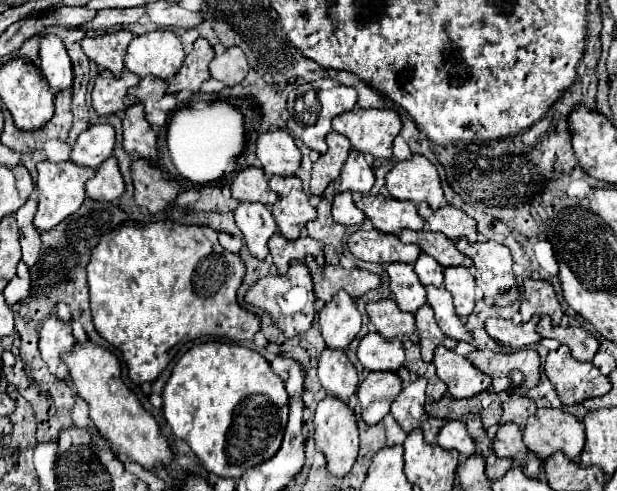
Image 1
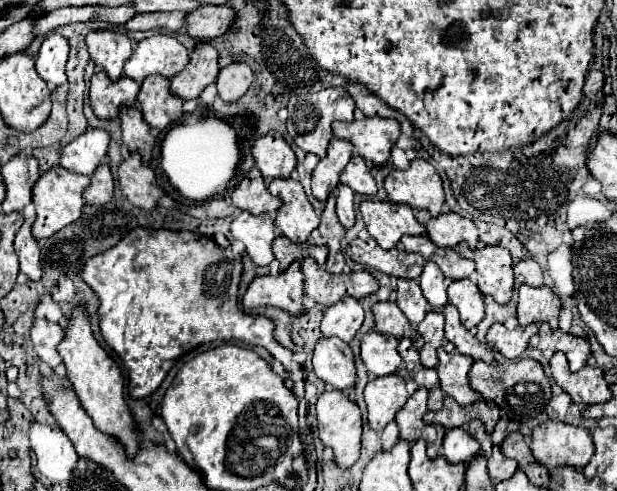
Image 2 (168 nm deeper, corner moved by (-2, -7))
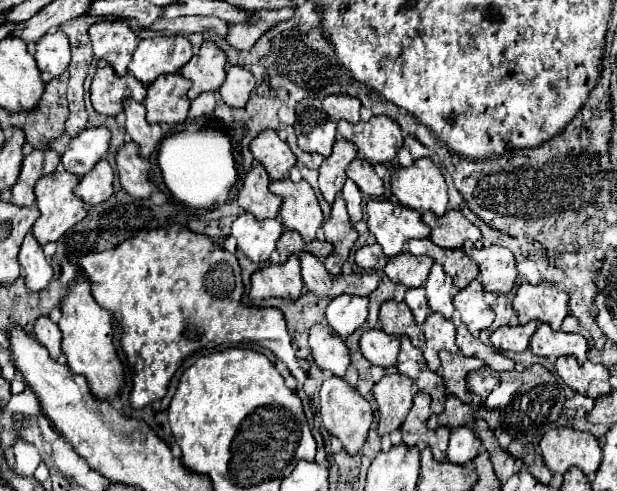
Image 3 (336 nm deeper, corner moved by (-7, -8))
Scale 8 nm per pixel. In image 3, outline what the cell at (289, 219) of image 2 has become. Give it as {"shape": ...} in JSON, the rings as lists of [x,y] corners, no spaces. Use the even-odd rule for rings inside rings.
{"shape":[[[274,180],[270,182],[270,190],[282,196],[280,218],[288,230],[296,230],[304,242],[312,242],[316,238],[316,230],[320,228],[324,214],[320,210],[318,198],[312,186],[304,180]]]}

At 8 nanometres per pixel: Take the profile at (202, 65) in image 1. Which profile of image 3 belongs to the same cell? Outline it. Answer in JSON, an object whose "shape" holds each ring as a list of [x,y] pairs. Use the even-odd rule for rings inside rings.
{"shape":[[[206,40],[198,54],[182,68],[182,76],[192,80],[192,88],[188,90],[188,98],[194,100],[198,94],[208,90],[218,90],[226,80],[226,52],[220,50],[214,42]]]}

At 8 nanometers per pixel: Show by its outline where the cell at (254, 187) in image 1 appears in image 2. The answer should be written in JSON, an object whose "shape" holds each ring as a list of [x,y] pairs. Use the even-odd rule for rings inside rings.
{"shape":[[[253,167],[247,177],[239,183],[239,187],[231,193],[233,205],[239,209],[247,209],[253,215],[259,213],[275,213],[281,205],[279,197],[273,197],[259,173],[257,167]]]}

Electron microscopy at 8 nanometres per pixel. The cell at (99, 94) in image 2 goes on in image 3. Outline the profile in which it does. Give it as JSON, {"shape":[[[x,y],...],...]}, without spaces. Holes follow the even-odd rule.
{"shape":[[[110,66],[98,68],[90,84],[90,100],[96,112],[104,116],[116,116],[122,112],[122,100],[134,98],[142,102],[146,86],[140,84],[132,74],[118,76]]]}

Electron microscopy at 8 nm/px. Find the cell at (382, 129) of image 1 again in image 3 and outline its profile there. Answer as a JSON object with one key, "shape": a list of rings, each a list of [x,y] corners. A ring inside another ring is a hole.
{"shape":[[[372,116],[368,122],[358,124],[340,120],[338,134],[350,140],[370,164],[390,162],[402,146],[400,126],[388,116]]]}

